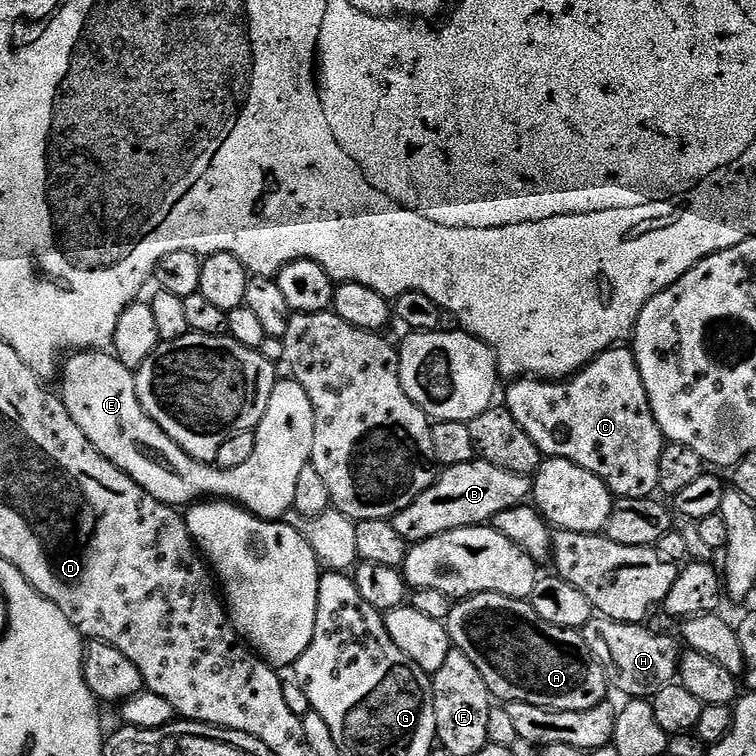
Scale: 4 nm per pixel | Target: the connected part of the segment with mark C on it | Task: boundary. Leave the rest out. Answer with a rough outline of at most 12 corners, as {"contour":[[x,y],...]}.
{"contour":[[631,347],[503,403],[545,457],[657,495],[666,441]]}

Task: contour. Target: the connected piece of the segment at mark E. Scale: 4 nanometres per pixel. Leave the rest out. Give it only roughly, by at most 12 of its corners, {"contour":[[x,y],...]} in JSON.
{"contour":[[63,361],[70,418],[158,502],[293,511],[314,406],[277,379],[237,468],[190,458],[152,421],[133,369]]}

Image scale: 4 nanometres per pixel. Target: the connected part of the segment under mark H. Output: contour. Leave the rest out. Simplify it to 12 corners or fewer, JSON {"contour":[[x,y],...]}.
{"contour":[[597,615],[582,629],[609,685],[651,698],[680,670],[677,637]]}

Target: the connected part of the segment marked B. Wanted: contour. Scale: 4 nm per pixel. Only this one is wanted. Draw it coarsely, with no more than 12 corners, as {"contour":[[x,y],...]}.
{"contour":[[474,459],[391,519],[409,545],[487,525],[533,481]]}

